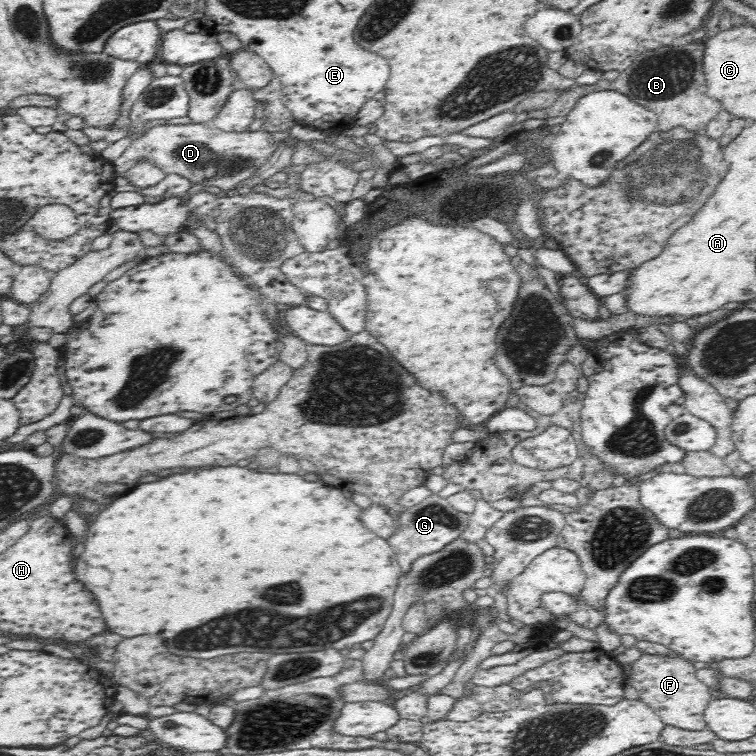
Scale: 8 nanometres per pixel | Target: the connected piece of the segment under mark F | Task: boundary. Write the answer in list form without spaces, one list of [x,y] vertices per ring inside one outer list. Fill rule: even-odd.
[[[642,654],[631,665],[630,686],[638,691],[639,698],[651,706],[665,725],[684,730],[699,731],[707,728],[704,713],[716,690],[709,688],[696,677],[698,668],[681,655]]]

